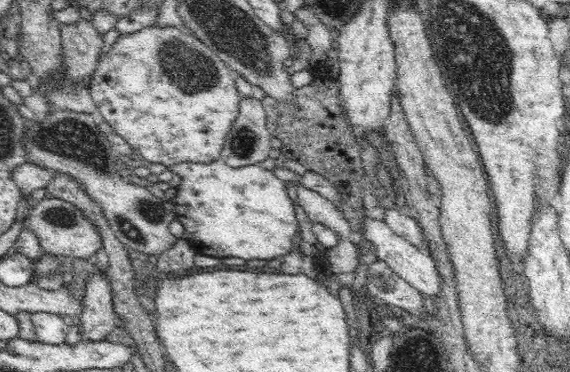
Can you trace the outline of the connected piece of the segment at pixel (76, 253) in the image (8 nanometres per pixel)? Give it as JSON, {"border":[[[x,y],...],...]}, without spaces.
{"border":[[[27,215],[25,222],[29,223],[26,229],[36,234],[44,253],[69,260],[92,259],[94,253],[103,246],[98,229],[90,221],[74,223],[72,227],[60,227],[46,219]]]}

